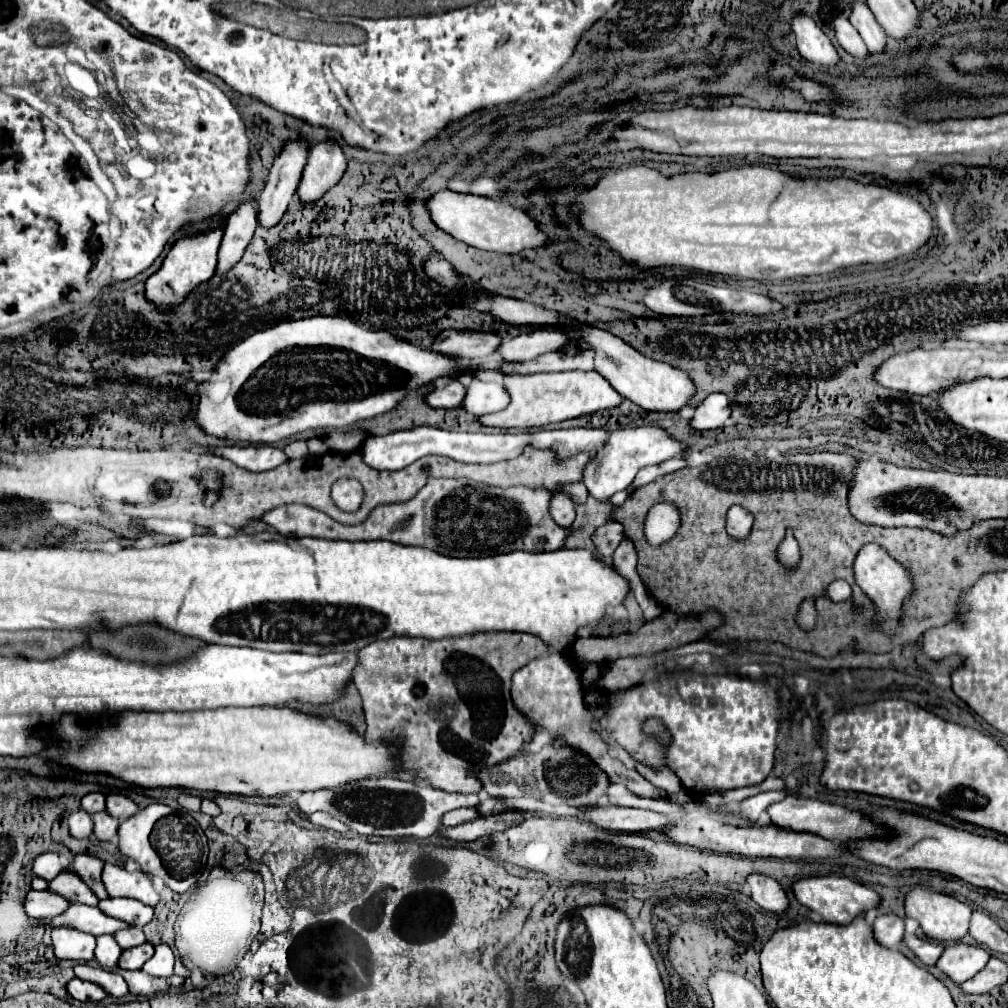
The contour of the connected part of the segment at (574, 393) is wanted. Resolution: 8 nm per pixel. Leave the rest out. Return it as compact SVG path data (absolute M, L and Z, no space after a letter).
M554 372L554 374L528 374L528 376L504 376L504 388L510 394L510 404L492 414L478 416L484 426L508 428L540 428L554 422L592 414L596 410L614 408L622 402L622 396L612 390L608 380L598 372Z

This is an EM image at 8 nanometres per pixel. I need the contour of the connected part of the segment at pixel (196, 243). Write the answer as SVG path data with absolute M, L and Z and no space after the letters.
M220 222L220 226L216 230L210 232L200 232L200 234L192 234L192 236L184 236L180 240L176 240L170 248L170 252L166 254L162 266L158 268L158 272L154 272L148 280L146 280L146 296L160 306L162 310L168 310L176 304L180 304L180 300L184 298L184 294L188 294L194 284L200 284L204 280L208 280L214 272L216 272L216 264L218 264L218 248L222 242L222 234L224 234L224 222Z

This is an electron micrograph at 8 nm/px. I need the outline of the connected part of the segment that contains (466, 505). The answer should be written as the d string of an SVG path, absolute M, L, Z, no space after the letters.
M430 478L426 486L416 492L412 500L398 502L398 504L382 504L376 506L368 518L356 526L340 524L328 514L300 504L288 504L278 506L260 516L262 522L276 528L282 536L310 536L310 538L326 538L326 540L388 540L402 546L422 546L428 550L434 550L442 556L452 558L484 558L484 556L496 556L496 554L508 554L516 550L524 552L552 552L562 548L566 540L566 530L558 526L550 516L550 498L552 492L546 488L530 488L530 486L510 486L510 488L498 488L488 486L482 482L474 482L470 478Z

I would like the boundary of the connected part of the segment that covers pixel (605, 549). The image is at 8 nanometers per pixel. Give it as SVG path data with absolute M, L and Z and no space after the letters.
M606 522L604 526L596 528L596 532L592 534L592 542L594 542L596 550L600 552L600 556L606 558L606 560L610 560L612 554L614 554L614 550L622 542L622 536L624 536L622 524L618 524L618 522Z

